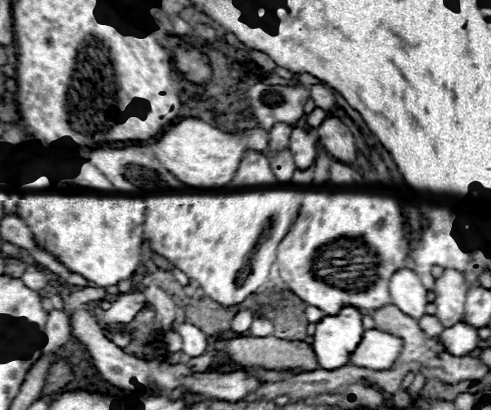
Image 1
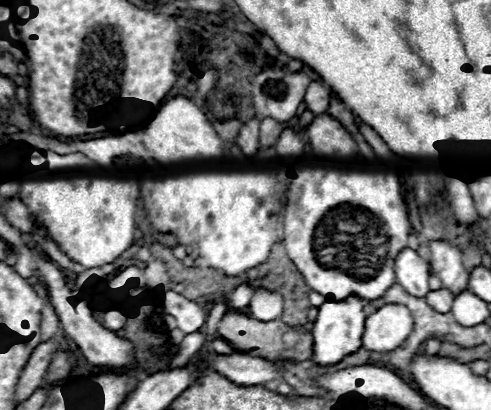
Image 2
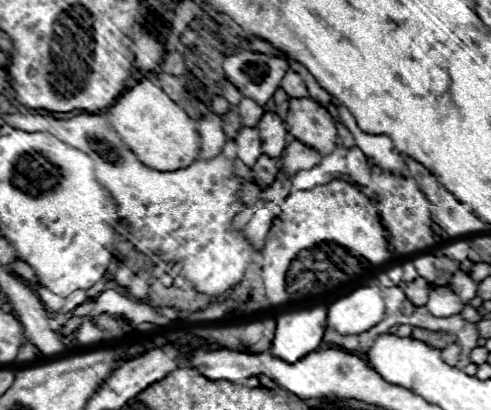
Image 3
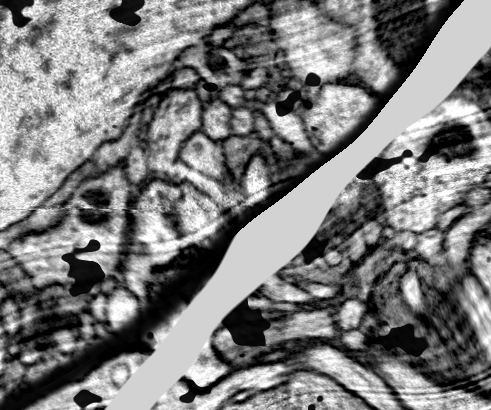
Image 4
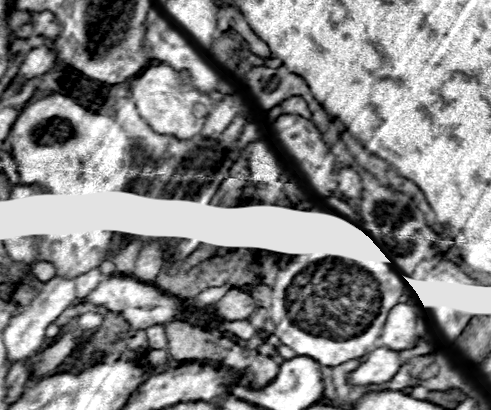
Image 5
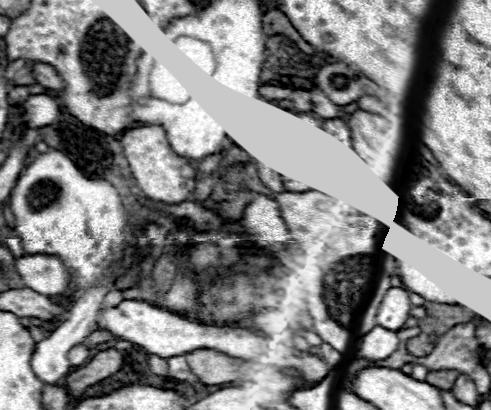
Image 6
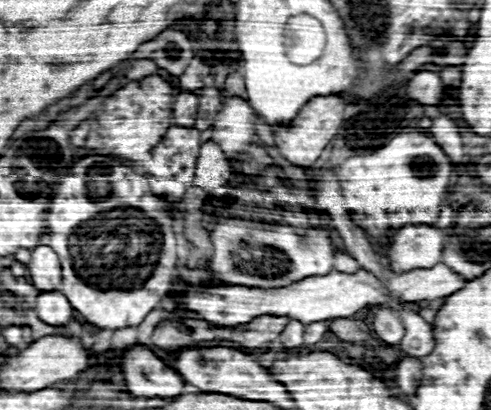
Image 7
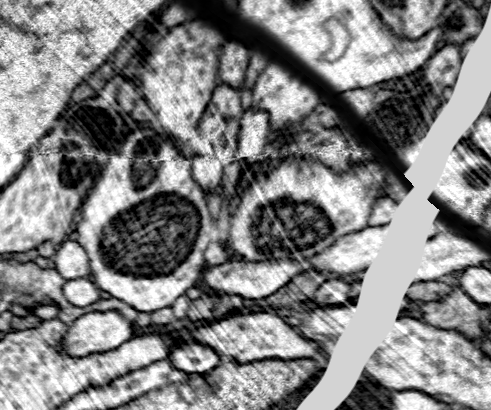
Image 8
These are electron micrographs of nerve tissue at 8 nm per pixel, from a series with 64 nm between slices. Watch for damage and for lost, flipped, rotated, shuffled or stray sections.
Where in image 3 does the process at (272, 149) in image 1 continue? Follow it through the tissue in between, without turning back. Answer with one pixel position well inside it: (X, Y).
(250, 112)

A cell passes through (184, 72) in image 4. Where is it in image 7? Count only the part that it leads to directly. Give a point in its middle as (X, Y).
(141, 69)

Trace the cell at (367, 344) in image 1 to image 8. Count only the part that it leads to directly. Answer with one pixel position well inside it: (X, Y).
(83, 292)

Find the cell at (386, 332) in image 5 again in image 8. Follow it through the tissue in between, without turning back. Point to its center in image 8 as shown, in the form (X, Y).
(70, 262)

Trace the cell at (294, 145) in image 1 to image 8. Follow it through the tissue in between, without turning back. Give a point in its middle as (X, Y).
(233, 61)

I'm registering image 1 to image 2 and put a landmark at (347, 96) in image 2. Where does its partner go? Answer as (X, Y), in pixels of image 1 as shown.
(353, 101)

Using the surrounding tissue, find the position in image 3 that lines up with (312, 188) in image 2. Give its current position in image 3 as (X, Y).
(292, 229)

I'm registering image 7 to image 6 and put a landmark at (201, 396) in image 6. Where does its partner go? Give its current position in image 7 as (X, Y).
(267, 364)

